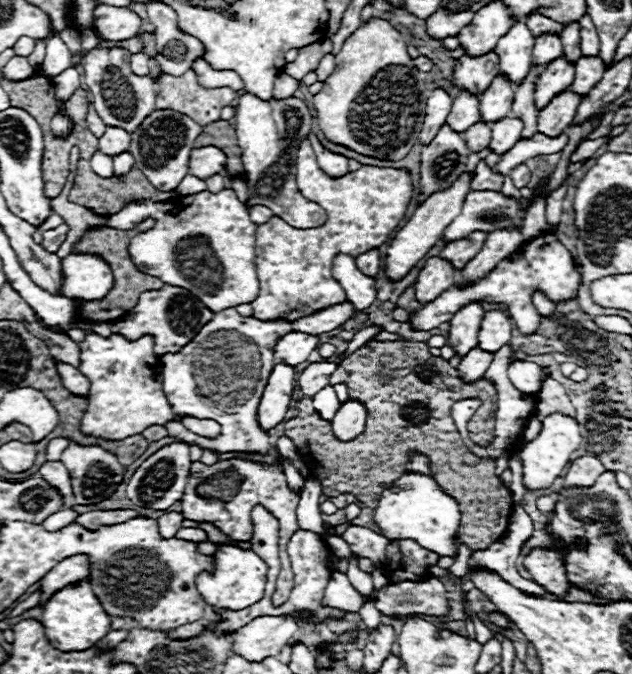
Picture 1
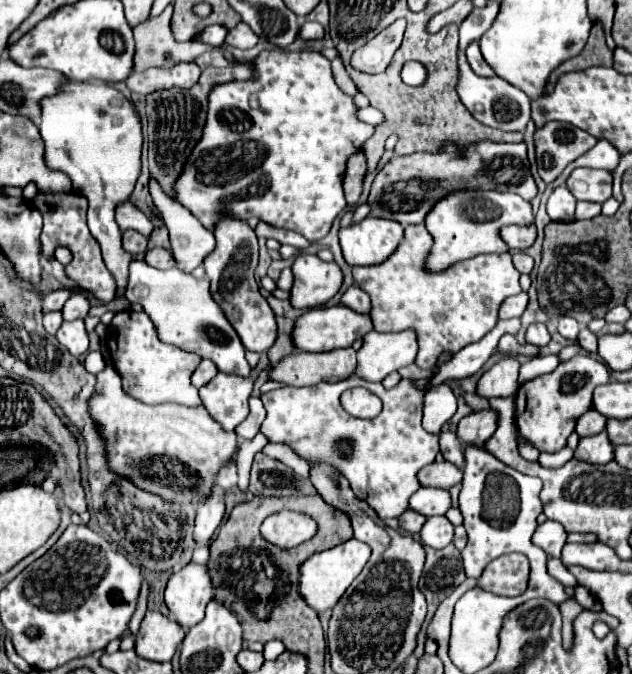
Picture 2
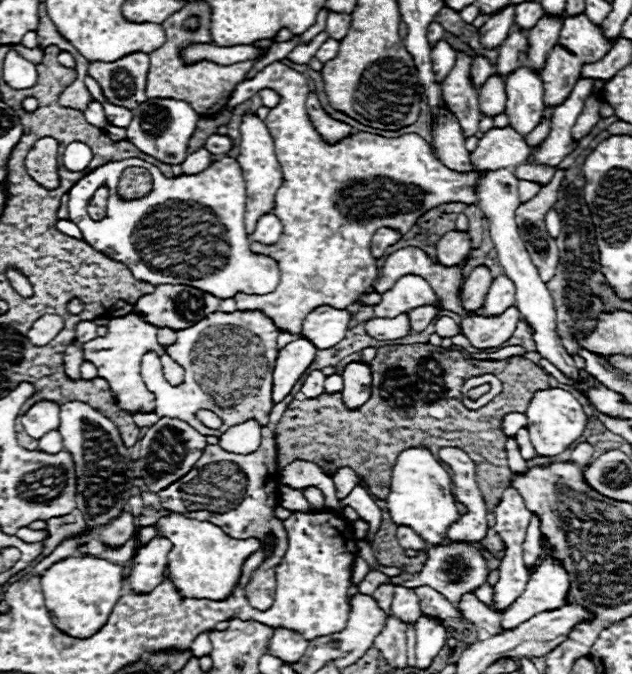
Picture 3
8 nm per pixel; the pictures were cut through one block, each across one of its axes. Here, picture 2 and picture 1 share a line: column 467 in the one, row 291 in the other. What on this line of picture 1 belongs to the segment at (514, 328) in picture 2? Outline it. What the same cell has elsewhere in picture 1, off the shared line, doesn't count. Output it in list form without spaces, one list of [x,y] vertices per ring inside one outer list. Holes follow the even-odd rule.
[[[338,254],[332,262],[332,276],[346,290],[346,298],[354,304],[356,310],[364,310],[376,300],[376,280],[362,274],[352,256]]]

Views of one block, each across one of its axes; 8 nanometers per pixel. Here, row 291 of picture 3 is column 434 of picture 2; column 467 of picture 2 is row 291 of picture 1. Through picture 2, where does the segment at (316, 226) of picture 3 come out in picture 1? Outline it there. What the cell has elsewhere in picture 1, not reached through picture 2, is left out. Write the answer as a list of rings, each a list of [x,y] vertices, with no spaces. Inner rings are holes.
[[[302,138],[298,152],[296,152],[296,186],[300,188],[300,194],[306,200],[316,202],[326,210],[326,222],[318,228],[294,228],[274,216],[266,226],[258,226],[256,230],[256,266],[258,266],[258,278],[260,278],[260,294],[252,302],[254,308],[254,318],[258,320],[298,320],[304,316],[310,316],[318,310],[336,306],[346,302],[346,292],[344,288],[332,278],[332,260],[336,254],[348,254],[348,256],[360,256],[372,248],[382,246],[392,230],[400,224],[404,218],[408,204],[414,194],[414,184],[412,176],[406,168],[378,168],[378,166],[360,166],[356,172],[348,172],[340,178],[330,178],[324,174],[318,164],[314,150],[310,146],[308,138]]]

